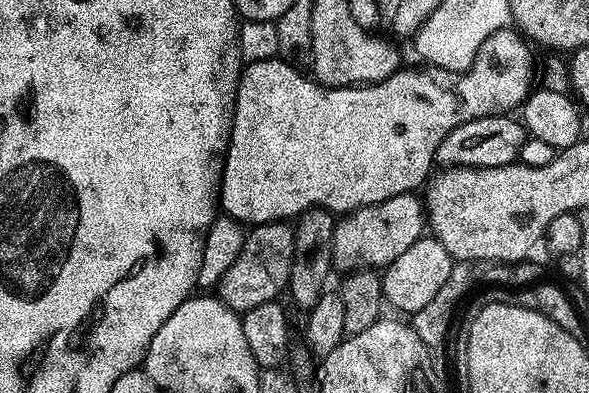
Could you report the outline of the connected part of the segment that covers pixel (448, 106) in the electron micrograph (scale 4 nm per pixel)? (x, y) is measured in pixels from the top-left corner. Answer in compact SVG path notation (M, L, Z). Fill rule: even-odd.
M506 29L494 33L480 47L474 63L469 70L462 74L455 74L443 68L430 65L418 65L394 71L388 79L370 85L356 85L353 87L324 87L315 82L314 78L302 75L298 66L284 63L282 59L266 59L256 63L247 63L239 77L239 88L235 94L235 116L231 122L231 139L227 143L227 153L223 156L223 174L219 181L217 192L218 202L221 204L225 215L240 225L258 225L262 223L277 223L291 221L308 211L310 207L321 207L332 213L350 213L377 205L389 197L397 197L408 193L415 193L428 182L435 163L435 150L437 145L455 127L480 119L486 115L497 115L510 112L510 107L518 108L533 91L531 85L531 59L523 45L524 38L513 29Z

